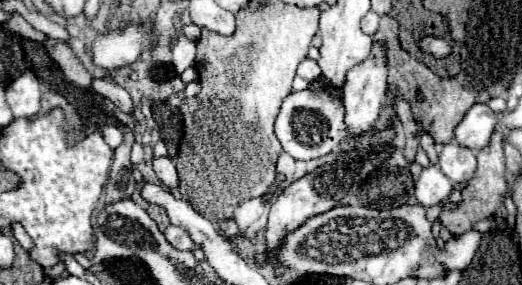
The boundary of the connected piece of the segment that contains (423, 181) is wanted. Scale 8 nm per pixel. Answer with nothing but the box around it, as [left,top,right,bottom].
[416,164,452,206]

